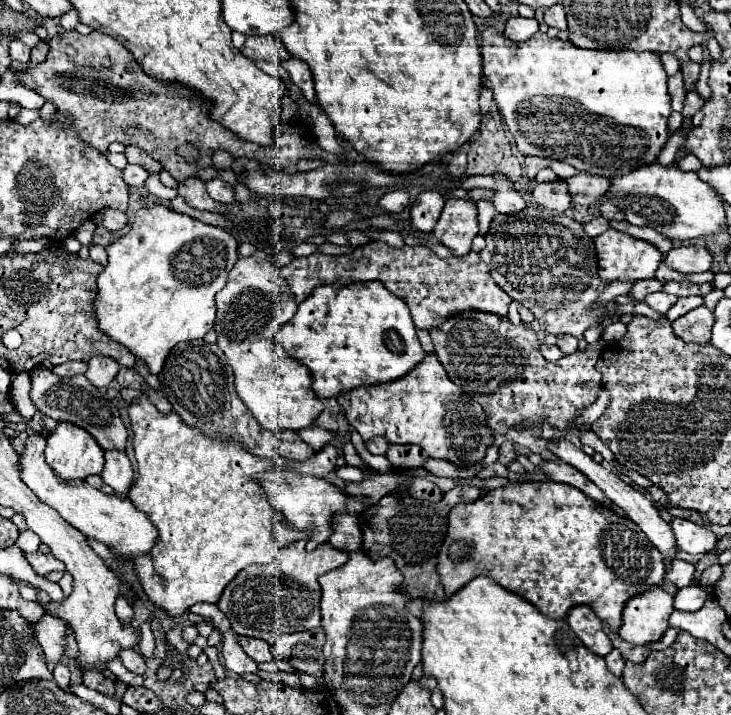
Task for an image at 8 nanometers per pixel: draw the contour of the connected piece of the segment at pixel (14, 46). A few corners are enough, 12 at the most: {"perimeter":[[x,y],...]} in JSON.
{"perimeter":[[22,41],[10,43],[10,57],[18,63],[30,61],[30,47]]}

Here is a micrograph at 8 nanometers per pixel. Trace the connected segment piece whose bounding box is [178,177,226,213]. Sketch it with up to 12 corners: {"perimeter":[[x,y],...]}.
{"perimeter":[[198,177],[178,183],[178,195],[202,211],[220,213],[224,203],[208,195]]}

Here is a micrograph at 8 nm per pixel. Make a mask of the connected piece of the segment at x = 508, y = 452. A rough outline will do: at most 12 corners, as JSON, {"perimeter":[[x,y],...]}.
{"perimeter":[[504,441],[500,445],[500,461],[508,465],[516,459],[514,443]]}

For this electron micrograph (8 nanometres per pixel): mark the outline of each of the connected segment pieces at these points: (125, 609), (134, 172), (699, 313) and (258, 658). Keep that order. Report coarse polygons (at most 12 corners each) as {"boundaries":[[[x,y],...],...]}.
{"boundaries":[[[124,595],[116,597],[115,612],[122,623],[132,623],[134,611]],[[140,165],[124,169],[128,187],[142,187],[148,171]],[[706,305],[678,317],[672,329],[686,343],[710,343]],[[238,637],[240,647],[256,663],[274,659],[262,639]]]}

